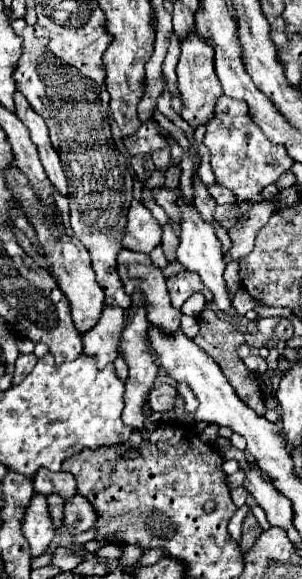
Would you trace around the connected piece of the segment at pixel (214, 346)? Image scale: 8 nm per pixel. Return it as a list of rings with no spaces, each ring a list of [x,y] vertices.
[[[206,306],[206,308],[200,312],[198,322],[200,322],[200,332],[198,332],[198,336],[194,338],[194,342],[196,342],[202,350],[206,350],[206,352],[220,364],[224,376],[228,378],[228,382],[232,384],[232,388],[236,390],[236,394],[240,396],[240,400],[244,400],[252,410],[256,410],[256,414],[264,414],[266,408],[264,408],[262,392],[260,392],[260,388],[258,388],[258,378],[256,378],[256,374],[254,374],[252,370],[248,370],[248,366],[246,366],[246,364],[242,362],[242,358],[238,356],[238,348],[240,348],[240,344],[244,342],[244,334],[238,332],[230,322],[218,318],[218,314],[216,314],[210,306]]]

